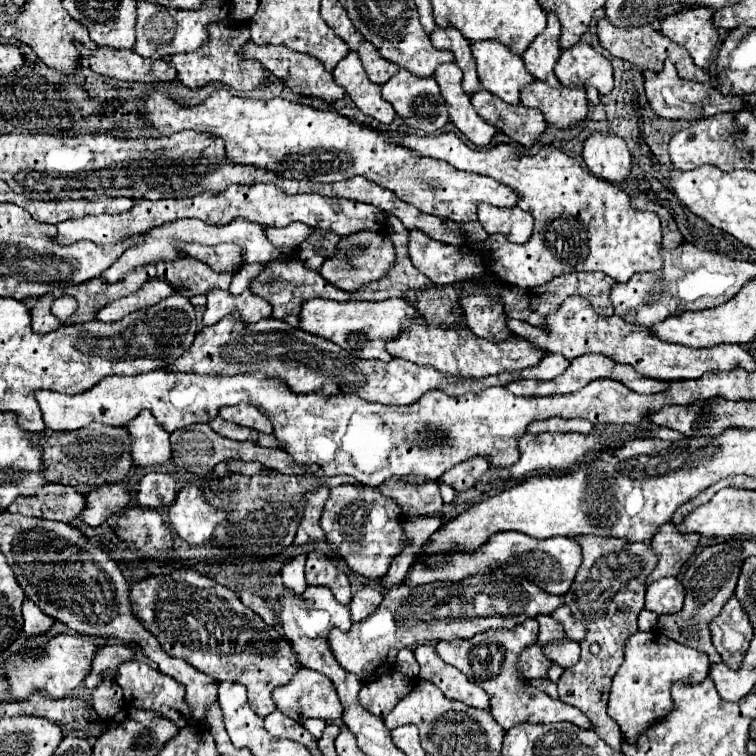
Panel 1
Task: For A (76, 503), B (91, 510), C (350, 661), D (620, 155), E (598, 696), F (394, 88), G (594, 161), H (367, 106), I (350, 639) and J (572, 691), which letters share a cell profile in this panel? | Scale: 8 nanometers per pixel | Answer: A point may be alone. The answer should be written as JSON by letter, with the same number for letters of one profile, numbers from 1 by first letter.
{"A":1,"B":2,"C":3,"D":4,"E":5,"F":6,"G":4,"H":7,"I":3,"J":5}

